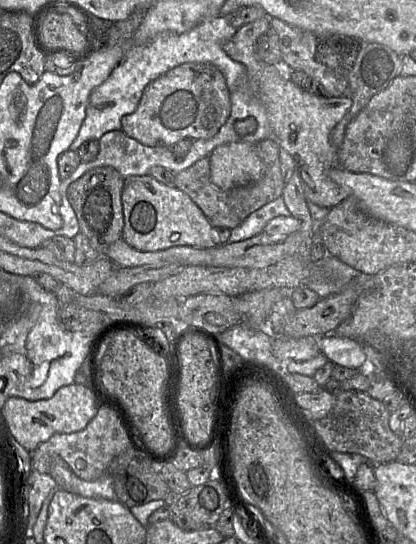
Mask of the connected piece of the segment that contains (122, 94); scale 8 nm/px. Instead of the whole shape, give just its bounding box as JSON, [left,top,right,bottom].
[70,17,244,151]

